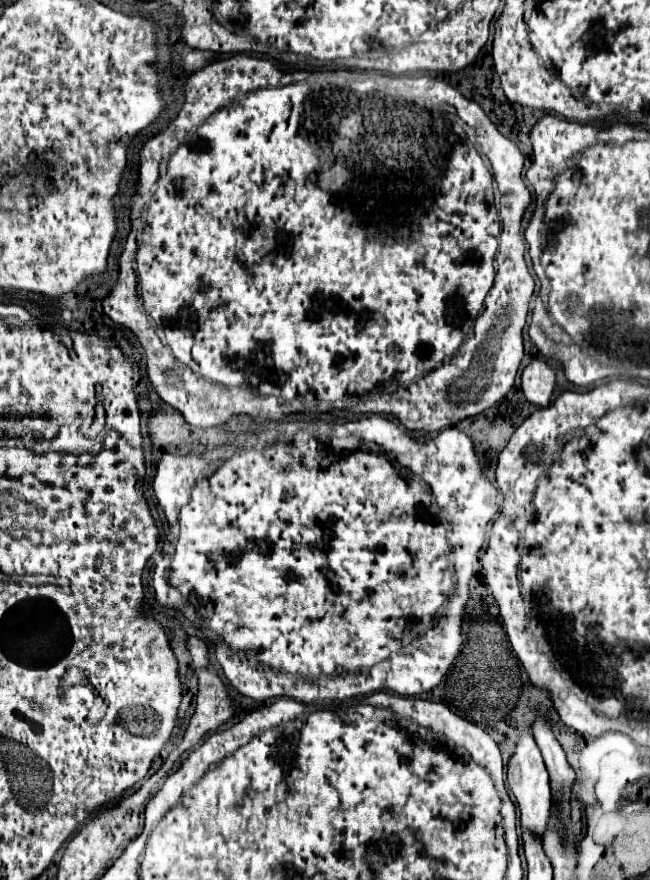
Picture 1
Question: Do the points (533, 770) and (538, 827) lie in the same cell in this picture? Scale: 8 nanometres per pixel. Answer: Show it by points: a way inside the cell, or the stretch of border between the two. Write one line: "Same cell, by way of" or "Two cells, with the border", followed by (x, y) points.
Same cell, by way of (530, 812)

